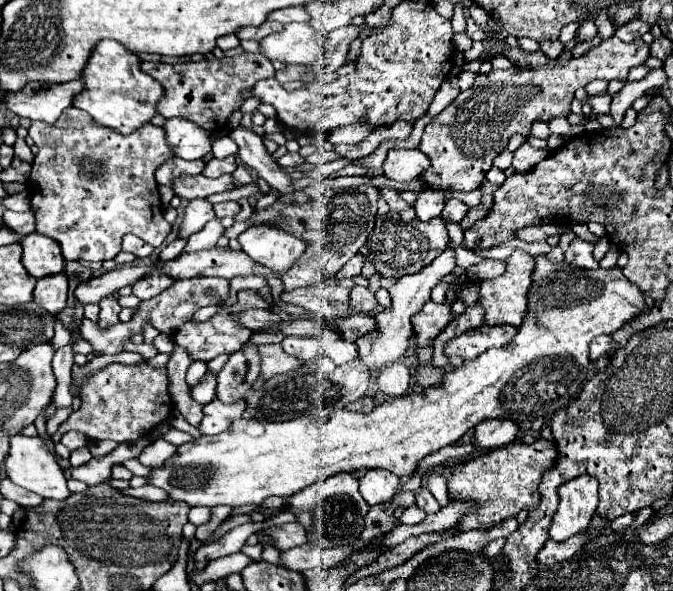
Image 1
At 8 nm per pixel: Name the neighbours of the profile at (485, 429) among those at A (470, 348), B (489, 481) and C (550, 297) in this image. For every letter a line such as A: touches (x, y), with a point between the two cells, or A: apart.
A: apart
B: touches (499, 446)
C: touches (496, 418)

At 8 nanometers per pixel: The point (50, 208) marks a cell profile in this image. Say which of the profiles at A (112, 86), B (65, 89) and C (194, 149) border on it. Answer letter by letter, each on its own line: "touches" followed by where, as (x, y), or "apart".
A: touches (105, 125)
B: touches (52, 122)
C: touches (166, 142)

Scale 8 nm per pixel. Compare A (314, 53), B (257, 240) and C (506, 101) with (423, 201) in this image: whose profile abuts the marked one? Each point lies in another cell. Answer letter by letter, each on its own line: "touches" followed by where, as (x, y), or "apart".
A: apart
B: apart
C: touches (439, 188)

